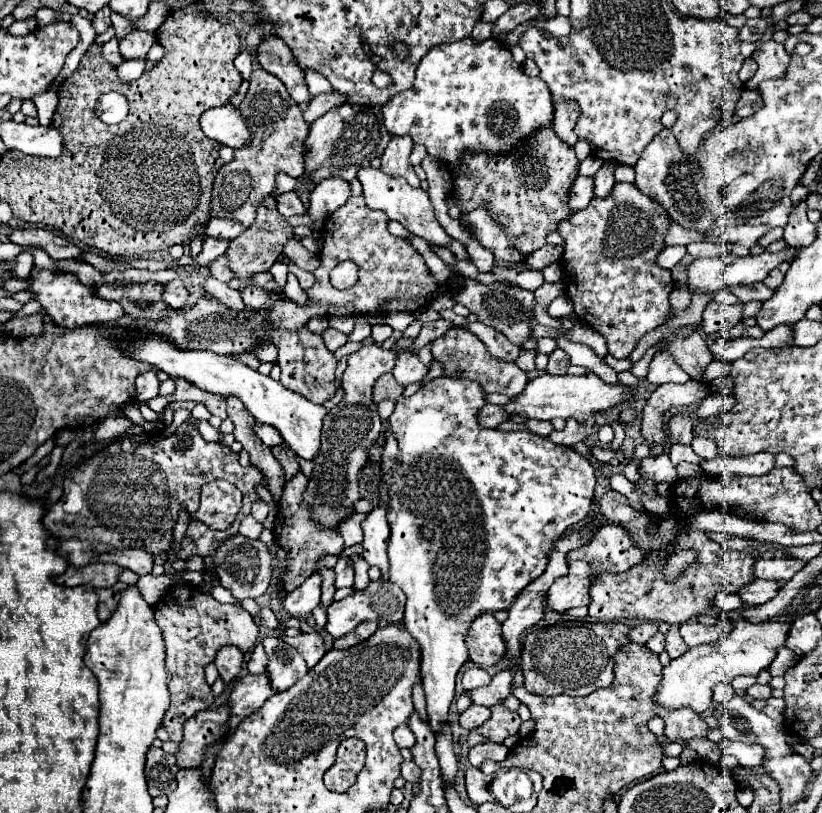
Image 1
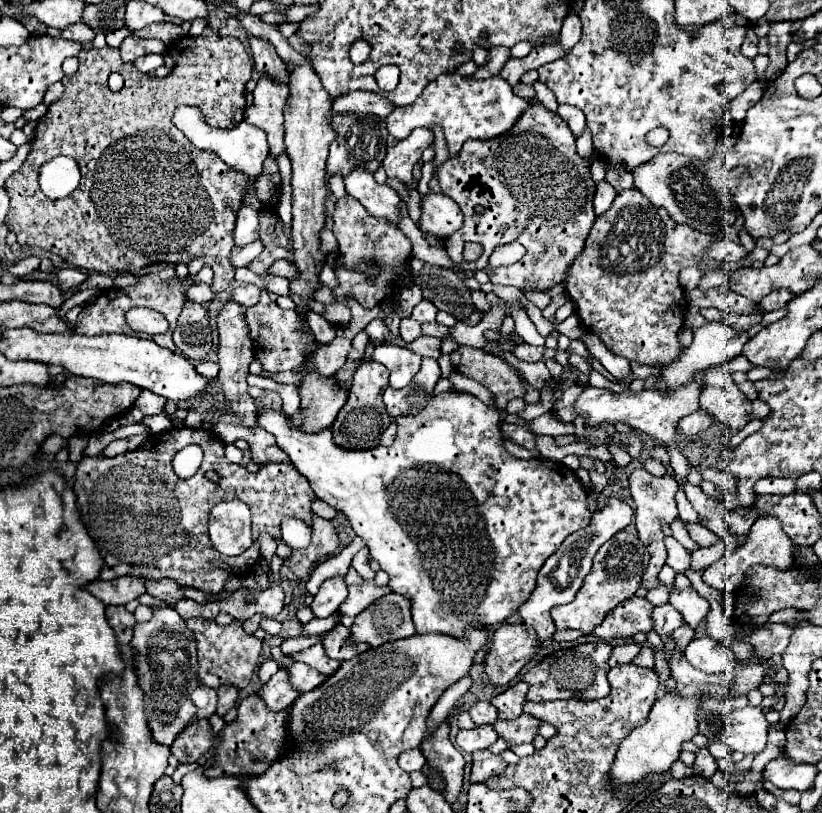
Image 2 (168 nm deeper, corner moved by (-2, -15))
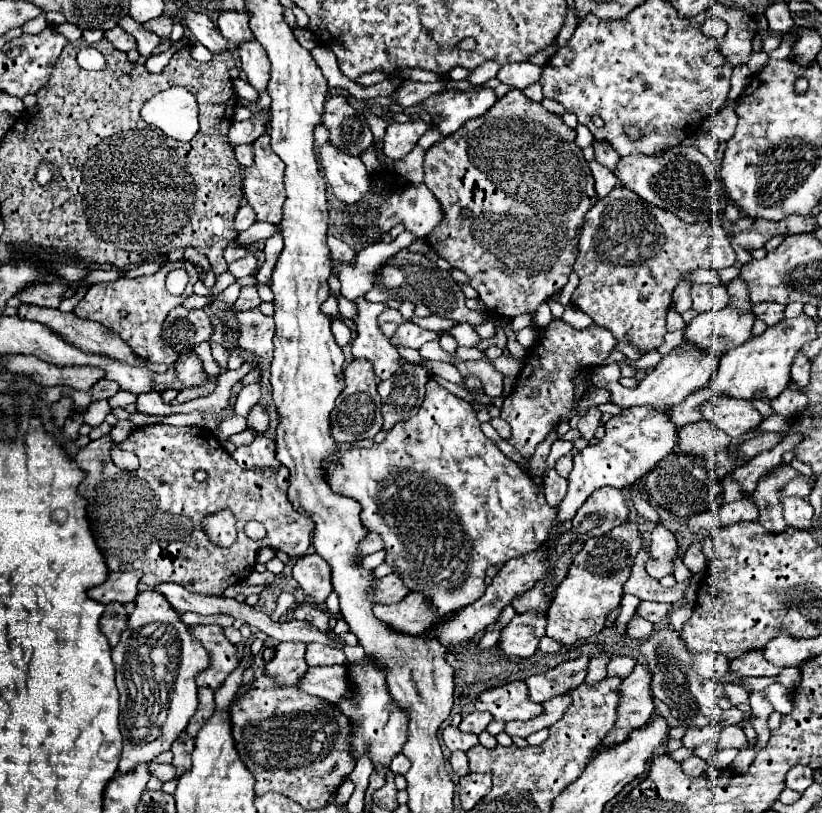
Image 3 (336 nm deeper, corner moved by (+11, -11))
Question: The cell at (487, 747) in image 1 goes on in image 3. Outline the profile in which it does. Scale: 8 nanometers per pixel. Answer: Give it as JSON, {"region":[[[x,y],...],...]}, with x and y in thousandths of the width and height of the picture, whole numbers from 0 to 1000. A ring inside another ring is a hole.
{"region":[[[550,925],[547,927],[547,942],[555,950],[555,954],[567,954],[572,950],[569,947],[569,935],[567,935],[564,925]]]}

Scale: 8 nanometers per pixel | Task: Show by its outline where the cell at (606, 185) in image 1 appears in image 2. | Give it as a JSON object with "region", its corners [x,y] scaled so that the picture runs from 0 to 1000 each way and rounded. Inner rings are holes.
{"region":[[[746,204],[738,212],[736,221],[748,231],[748,236],[758,236],[763,231],[770,231],[770,214],[760,204]]]}

